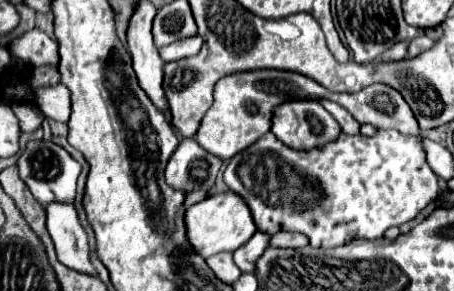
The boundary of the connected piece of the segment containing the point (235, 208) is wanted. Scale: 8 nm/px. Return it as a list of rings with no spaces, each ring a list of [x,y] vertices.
[[[230,190],[224,194],[212,194],[210,198],[190,206],[186,210],[186,228],[188,228],[190,244],[204,258],[214,256],[218,252],[234,252],[258,232],[248,204],[244,202],[242,196]]]

